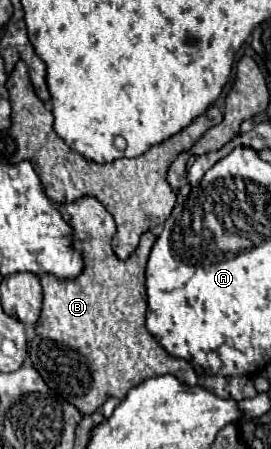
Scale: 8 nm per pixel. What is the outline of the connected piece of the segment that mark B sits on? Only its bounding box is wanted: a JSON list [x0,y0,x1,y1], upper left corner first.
[29,197,197,415]

